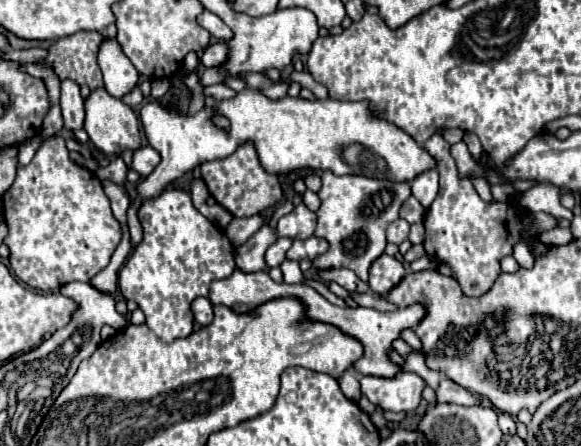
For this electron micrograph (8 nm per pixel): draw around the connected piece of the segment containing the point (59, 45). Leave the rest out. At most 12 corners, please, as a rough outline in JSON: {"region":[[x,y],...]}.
{"region":[[101,32],[59,38],[37,60],[59,80],[103,88]]}

